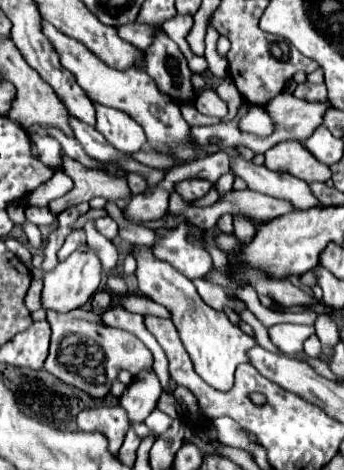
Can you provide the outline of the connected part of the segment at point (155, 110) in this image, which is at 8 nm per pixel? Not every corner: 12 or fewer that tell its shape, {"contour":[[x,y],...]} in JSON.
{"contour":[[42,19],[60,63],[96,103],[128,113],[154,151],[186,159],[180,107],[144,69],[110,69]]}

